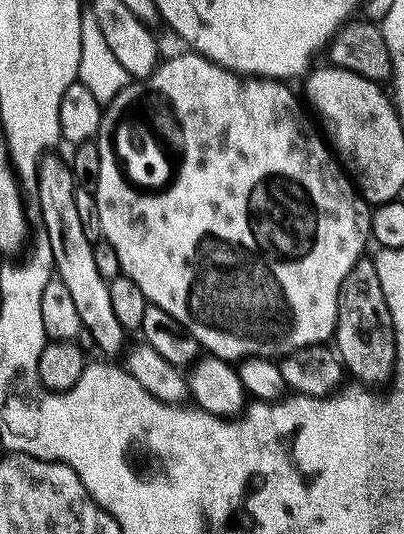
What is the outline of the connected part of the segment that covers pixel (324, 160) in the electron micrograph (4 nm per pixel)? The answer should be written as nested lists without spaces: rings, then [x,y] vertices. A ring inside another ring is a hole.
[[[192,50],[185,53],[185,56],[176,56],[173,60],[165,59],[151,76],[129,83],[103,109],[100,132],[94,137],[100,159],[94,195],[101,237],[114,248],[121,273],[142,290],[147,303],[166,310],[170,318],[177,320],[200,343],[207,355],[229,362],[256,357],[272,360],[306,346],[327,345],[336,335],[338,294],[342,282],[346,282],[350,270],[365,255],[364,243],[370,240],[372,217],[369,205],[358,195],[349,173],[341,167],[337,157],[330,154],[325,137],[320,137],[312,129],[311,122],[300,109],[301,101],[298,96],[296,101],[295,94],[284,85],[287,83],[272,78],[239,80],[234,73],[227,72],[227,67],[213,64]]]

